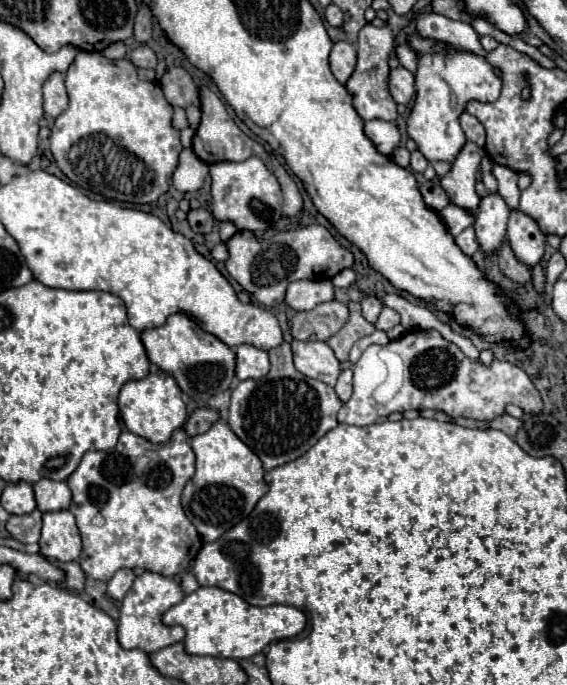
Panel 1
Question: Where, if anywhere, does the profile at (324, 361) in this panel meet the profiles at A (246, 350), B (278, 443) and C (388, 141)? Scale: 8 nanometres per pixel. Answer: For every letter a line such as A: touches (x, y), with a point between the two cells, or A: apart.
A: apart
B: touches (304, 373)
C: apart

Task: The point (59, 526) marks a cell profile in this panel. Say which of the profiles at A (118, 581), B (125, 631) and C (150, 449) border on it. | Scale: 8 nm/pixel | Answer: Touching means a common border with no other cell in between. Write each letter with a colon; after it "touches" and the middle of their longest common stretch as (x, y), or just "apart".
A: apart
B: apart
C: touches (78, 532)

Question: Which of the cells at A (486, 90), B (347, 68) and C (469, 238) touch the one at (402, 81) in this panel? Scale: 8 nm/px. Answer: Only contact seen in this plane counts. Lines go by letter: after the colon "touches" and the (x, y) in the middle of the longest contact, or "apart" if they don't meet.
A: touches (414, 85)
B: apart
C: apart

